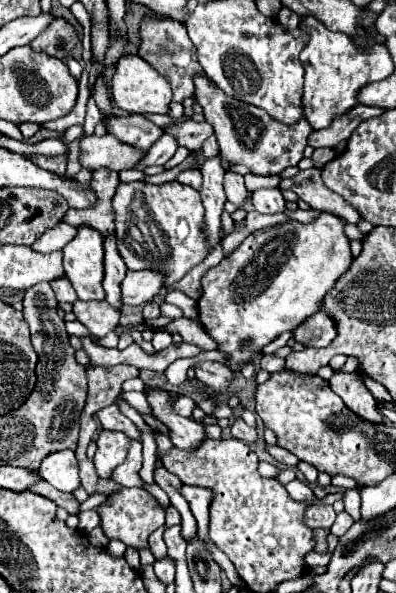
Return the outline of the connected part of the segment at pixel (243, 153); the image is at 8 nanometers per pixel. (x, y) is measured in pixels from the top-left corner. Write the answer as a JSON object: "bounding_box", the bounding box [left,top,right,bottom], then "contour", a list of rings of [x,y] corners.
{"bounding_box":[195,76,313,176],"contour":[[[197,76],[195,84],[197,84],[195,100],[203,106],[205,120],[213,126],[215,136],[219,140],[221,156],[227,162],[245,164],[253,174],[261,176],[283,172],[285,168],[297,166],[301,162],[303,150],[307,146],[307,136],[313,132],[313,128],[309,128],[309,120],[305,120],[305,114],[299,122],[287,126],[279,120],[273,120],[263,108],[227,96],[219,88],[211,86],[209,80],[203,76]]]}

